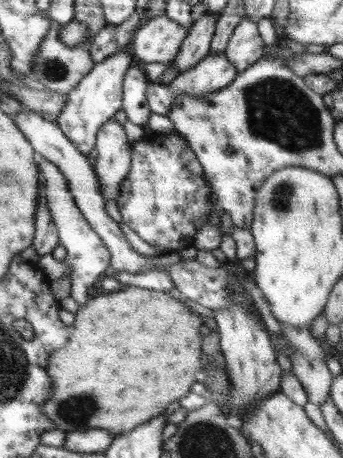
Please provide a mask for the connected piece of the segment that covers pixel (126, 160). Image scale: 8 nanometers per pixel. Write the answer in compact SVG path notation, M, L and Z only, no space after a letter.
M111 117L98 132L96 164L93 164L99 191L105 200L119 197L119 189L131 167L132 143L127 139L123 124Z

